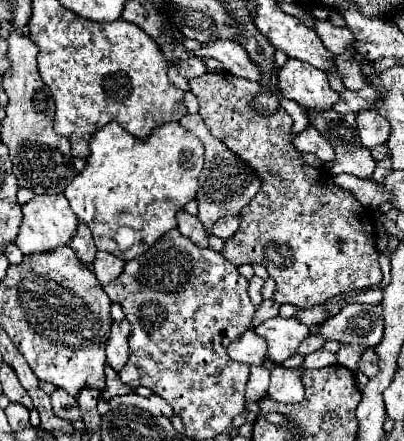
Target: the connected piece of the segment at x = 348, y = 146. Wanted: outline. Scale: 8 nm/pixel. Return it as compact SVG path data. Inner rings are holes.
M335 110L327 112L309 112L309 122L331 142L335 158L327 162L331 174L353 174L361 180L371 180L375 170L375 158L369 148L365 148L357 136L355 114L337 114Z

